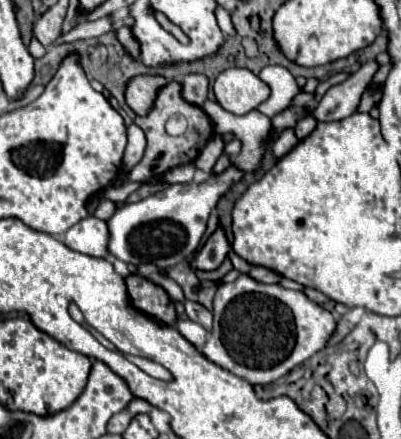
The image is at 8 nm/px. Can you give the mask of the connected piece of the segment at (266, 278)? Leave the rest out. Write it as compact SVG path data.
M252 267L250 273L248 273L252 279L260 281L260 283L278 283L280 281L280 275L266 269L266 267Z

